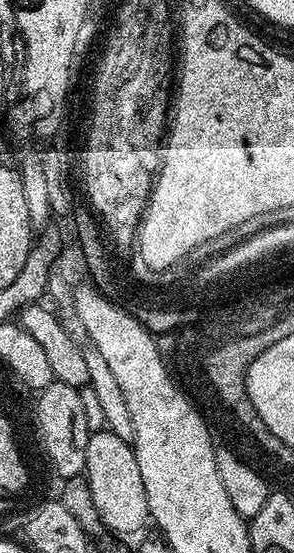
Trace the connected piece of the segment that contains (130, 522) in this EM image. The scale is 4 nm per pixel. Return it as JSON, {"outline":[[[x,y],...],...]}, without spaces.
{"outline":[[[104,429],[92,432],[87,441],[87,461],[84,478],[91,489],[95,509],[102,524],[117,535],[129,535],[150,522],[147,493],[143,489],[143,477],[139,477],[139,465],[132,446]]]}

